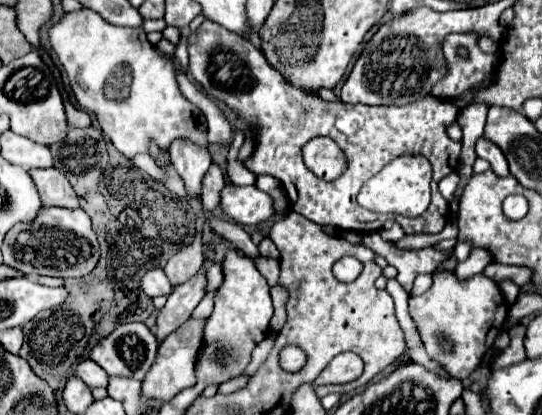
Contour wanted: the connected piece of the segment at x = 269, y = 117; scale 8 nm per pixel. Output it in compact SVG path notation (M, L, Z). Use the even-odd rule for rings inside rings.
M205 19L205 21L203 21L203 25L201 25L201 27L197 29L197 31L193 31L193 33L189 33L189 35L187 35L187 51L189 51L189 73L193 75L193 79L195 79L195 83L197 83L197 85L199 85L199 87L201 87L201 89L205 91L205 95L209 95L209 97L213 97L213 99L217 99L217 101L221 101L221 103L225 103L225 105L227 105L227 107L229 107L229 109L231 109L231 111L233 111L233 113L235 113L235 115L237 115L239 119L243 119L243 121L247 123L247 127L245 127L245 135L251 135L251 137L253 137L253 141L255 141L255 149L253 149L253 153L251 153L251 157L247 157L247 161L243 161L243 167L247 167L247 169L249 169L249 171L253 171L255 175L271 175L271 177L275 177L275 179L279 179L279 181L283 183L283 187L285 187L285 193L287 193L287 197L289 197L289 203L291 203L291 209L293 209L293 211L297 211L297 213L301 213L303 217L307 217L307 219L309 219L309 221L313 221L313 223L319 223L319 225L331 225L331 227L339 227L339 229L347 229L347 231L357 231L357 233L363 233L363 231L365 231L365 233L367 233L367 231L379 231L379 229L383 227L383 223L385 223L385 219L395 219L395 221L397 221L397 223L399 223L399 225L403 227L403 231L405 231L407 235L415 235L415 233L441 233L441 231L443 231L443 227L445 227L445 223L447 223L447 215L449 215L449 203L447 203L447 201L445 201L445 199L441 197L441 193L439 193L439 189L438 189L438 184L439 181L443 179L443 177L449 175L449 173L452 173L456 170L456 160L451 159L450 154L458 154L458 160L459 160L459 154L461 153L461 149L462 149L461 142L453 141L447 135L447 133L445 133L445 127L447 127L449 123L453 123L453 121L457 119L457 113L459 113L459 107L455 107L455 103L451 103L451 101L443 101L443 99L439 101L437 97L431 97L431 95L429 95L429 97L423 97L421 101L415 101L415 103L407 103L407 105L401 105L401 107L397 107L397 105L371 105L371 107L363 107L363 105L349 105L349 103L341 103L341 101L337 101L337 103L327 103L327 101L323 101L323 99L321 99L319 95L315 95L315 93L303 93L301 89L297 89L297 87L293 87L291 83L287 83L287 81L285 81L285 79L283 79L281 75L279 75L279 71L275 71L275 69L273 69L273 67L271 67L271 65L269 65L269 63L265 61L265 57L263 57L263 53L261 53L261 51L259 51L257 47L253 47L253 45L251 45L251 43L249 43L249 41L245 39L245 37L239 37L239 35L235 35L235 33L231 33L231 31L227 31L227 29L223 29L223 27L219 25L219 23L215 23L215 21L209 21L209 19ZM317 135L329 135L329 137L331 137L331 139L333 139L333 141L335 141L335 143L337 143L337 145L339 145L339 147L341 147L343 151L345 151L345 155L347 155L347 159L349 159L349 167L347 167L347 171L345 171L345 173L343 173L343 175L341 175L339 179L335 179L335 181L326 182L323 181L322 179L319 179L314 173L311 173L311 171L309 171L309 169L305 167L305 163L303 163L303 157L301 157L301 147L303 147L303 145L305 145L305 143L307 143L307 141L309 141L311 137L317 137ZM405 153L409 153L409 155L423 155L423 157L427 157L427 159L430 161L432 165L433 175L431 180L431 190L432 190L431 205L427 207L427 211L425 211L423 215L419 215L419 217L415 217L415 219L411 219L411 217L401 217L401 215L387 215L387 213L373 213L373 211L369 211L369 209L363 209L363 207L361 207L361 205L357 203L357 193L359 193L359 189L363 187L363 183L365 183L367 179L371 179L373 175L377 175L377 173L379 173L379 171L381 171L381 169L383 169L383 167L385 167L387 163L391 163L391 161L393 161L395 157L401 157L401 155L405 155Z

